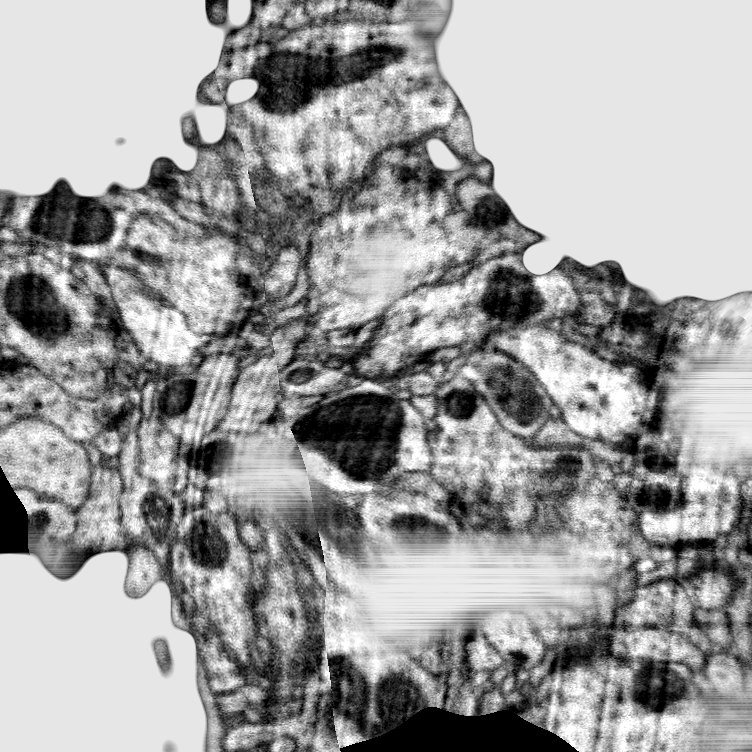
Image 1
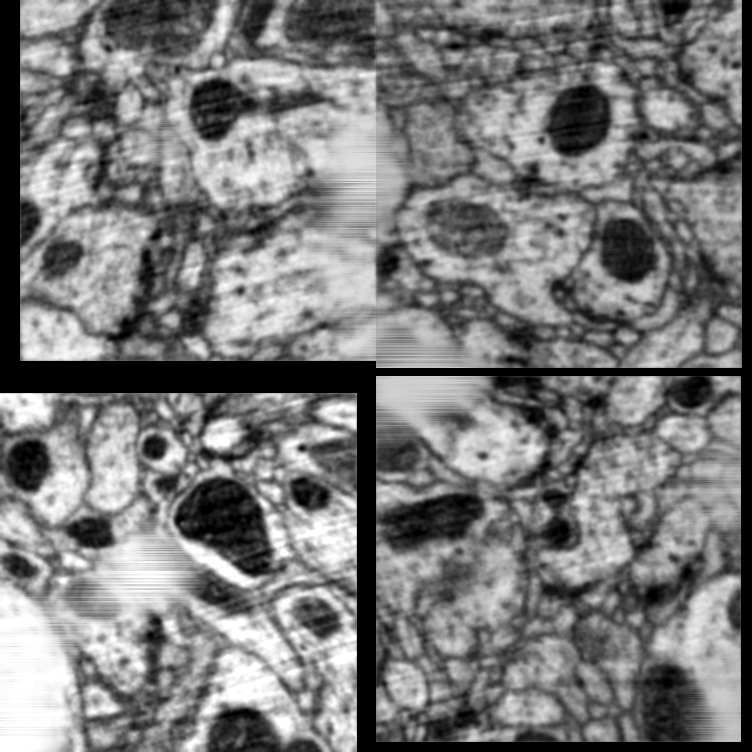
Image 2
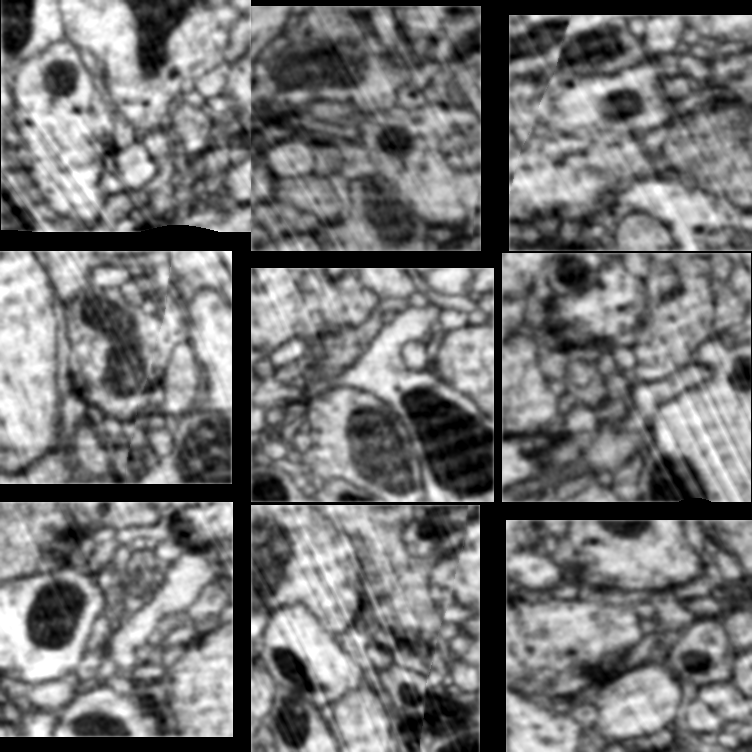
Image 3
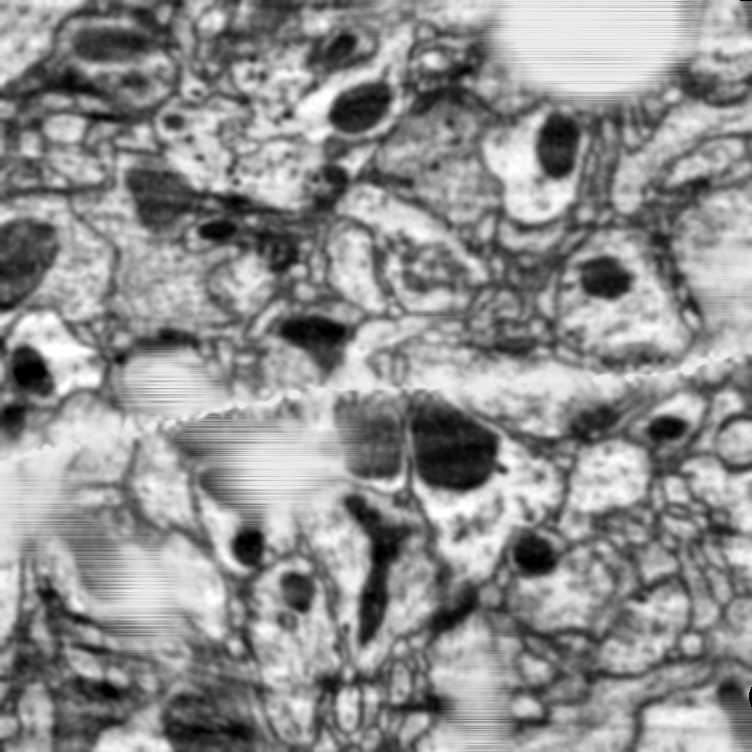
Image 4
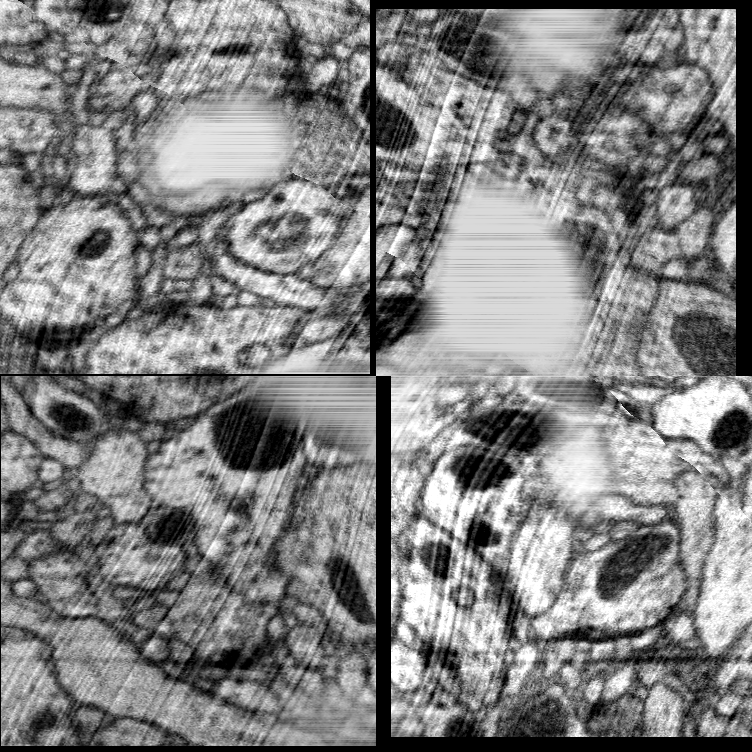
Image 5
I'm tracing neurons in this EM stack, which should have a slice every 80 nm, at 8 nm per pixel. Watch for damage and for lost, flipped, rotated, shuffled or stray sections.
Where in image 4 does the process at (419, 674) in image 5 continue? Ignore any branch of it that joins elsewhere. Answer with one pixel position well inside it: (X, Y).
(347, 708)

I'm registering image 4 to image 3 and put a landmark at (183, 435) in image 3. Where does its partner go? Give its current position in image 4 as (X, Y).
(172, 685)

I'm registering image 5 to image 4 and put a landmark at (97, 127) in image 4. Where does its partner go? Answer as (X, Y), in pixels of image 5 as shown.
(643, 190)

